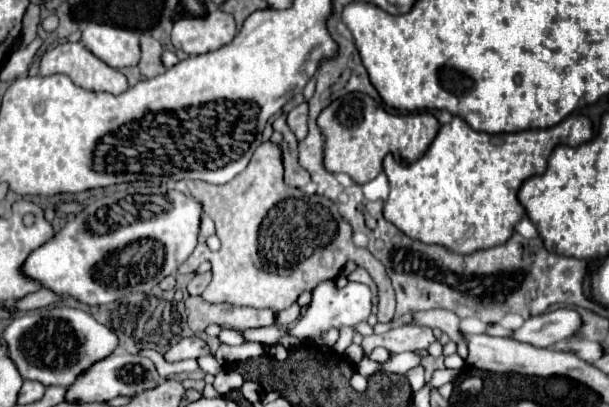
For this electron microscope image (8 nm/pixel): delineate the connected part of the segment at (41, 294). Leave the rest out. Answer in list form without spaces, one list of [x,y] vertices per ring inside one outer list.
[[[42,288],[42,290],[18,300],[18,310],[28,312],[28,310],[36,310],[36,308],[46,308],[46,306],[54,304],[56,300],[60,300],[58,294],[54,294],[50,288]]]

